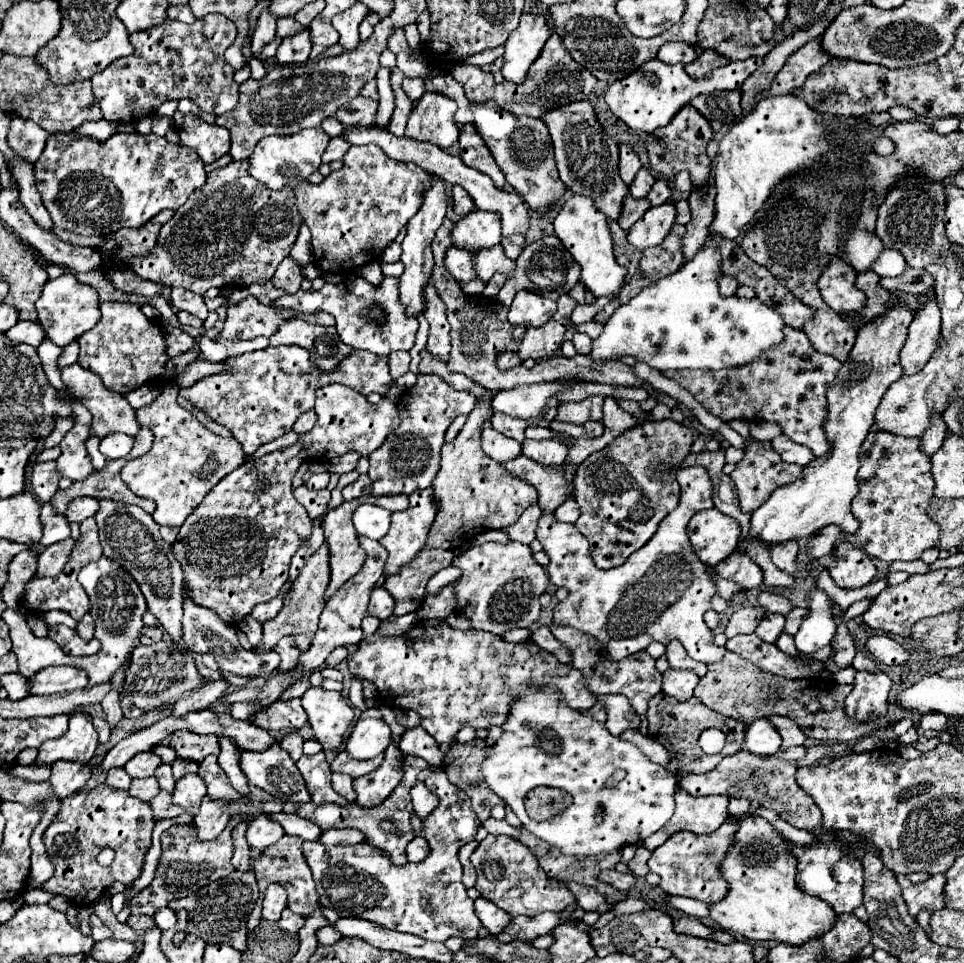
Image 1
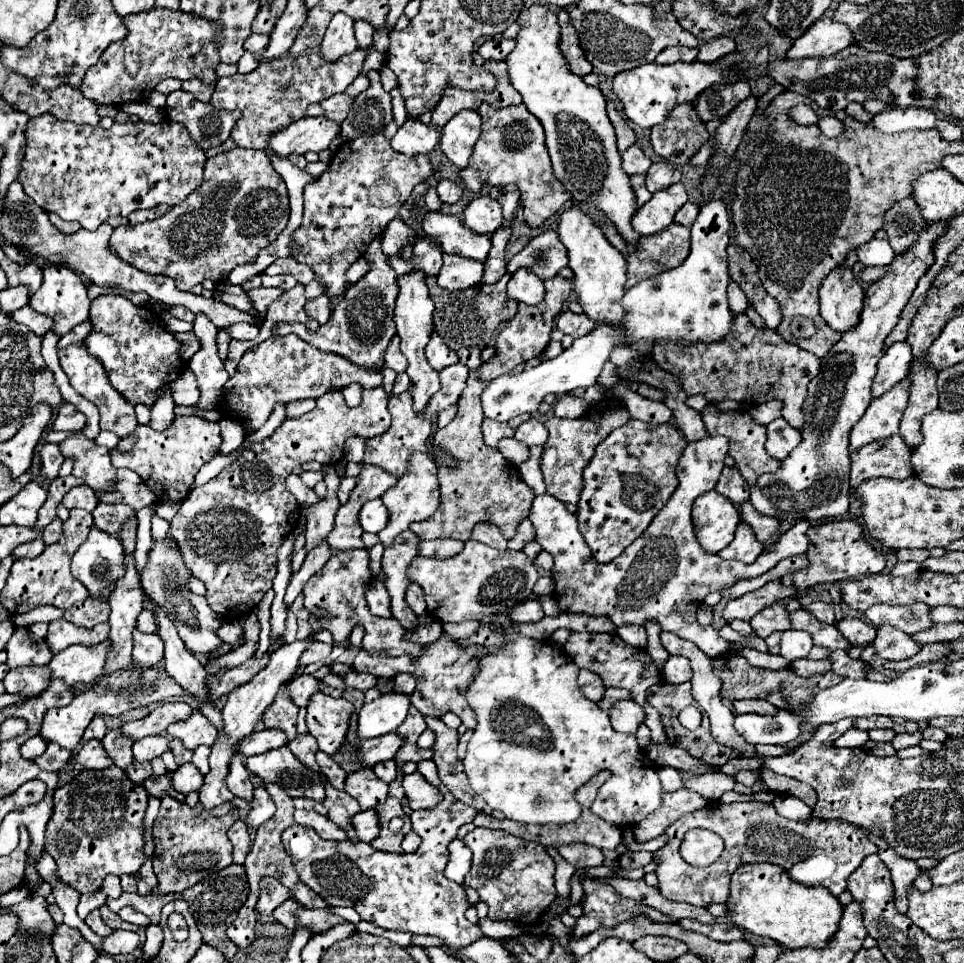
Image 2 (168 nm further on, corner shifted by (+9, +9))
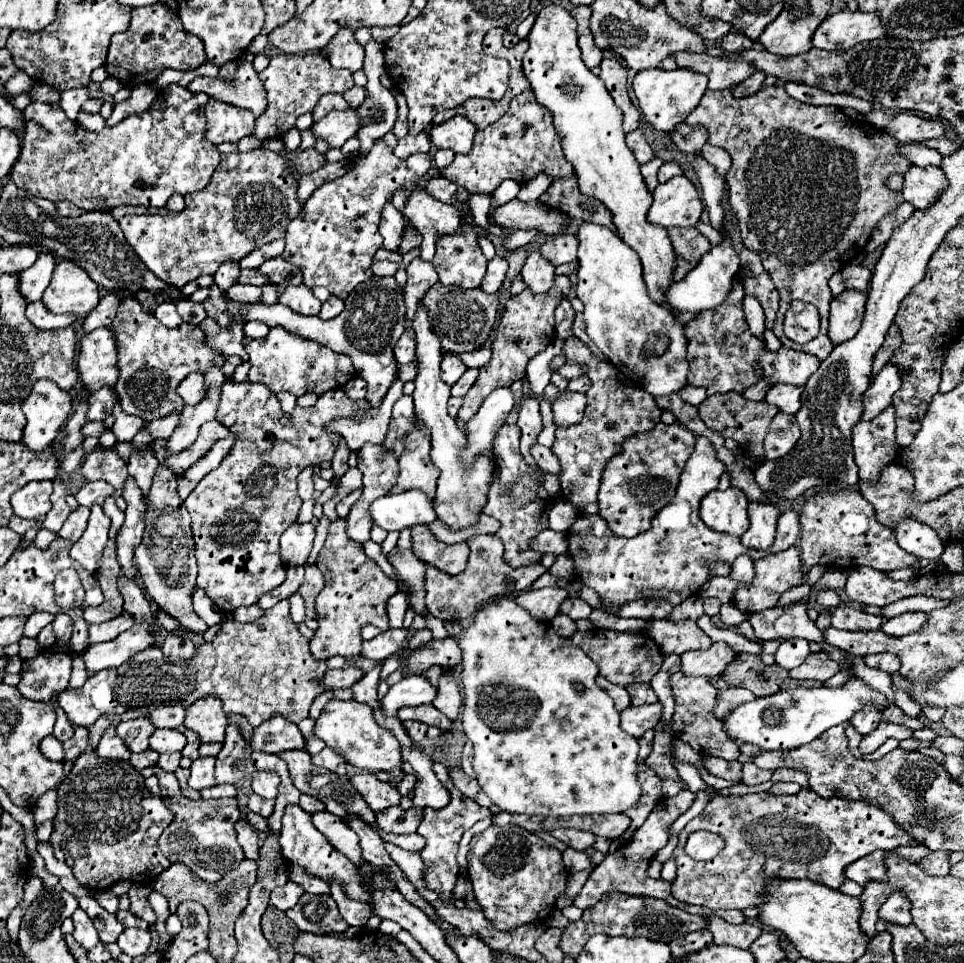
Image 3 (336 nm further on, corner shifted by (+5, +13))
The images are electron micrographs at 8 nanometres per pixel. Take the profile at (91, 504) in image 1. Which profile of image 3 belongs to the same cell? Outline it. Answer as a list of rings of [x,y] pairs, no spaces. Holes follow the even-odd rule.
[[[92,481],[92,483],[86,483],[86,485],[76,493],[76,499],[78,499],[80,505],[86,505],[86,507],[90,507],[90,505],[94,505],[94,503],[102,505],[104,499],[110,497],[112,493],[114,493],[114,487],[112,487],[110,483],[106,483],[106,481]]]

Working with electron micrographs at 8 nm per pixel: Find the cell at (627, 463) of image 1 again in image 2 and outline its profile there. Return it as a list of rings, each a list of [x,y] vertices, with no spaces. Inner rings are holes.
[[[628,421],[626,425],[614,429],[598,447],[590,463],[584,467],[582,473],[582,491],[576,509],[578,529],[584,541],[590,545],[592,555],[600,563],[608,563],[618,557],[636,537],[644,533],[656,513],[666,505],[668,497],[674,493],[678,479],[676,479],[676,465],[686,447],[684,435],[672,423],[644,423],[644,421]]]

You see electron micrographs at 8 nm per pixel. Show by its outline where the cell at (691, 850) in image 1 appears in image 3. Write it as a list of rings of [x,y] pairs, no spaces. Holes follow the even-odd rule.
[[[802,789],[796,795],[770,795],[770,793],[750,793],[750,795],[716,795],[704,807],[702,815],[694,817],[684,831],[678,835],[680,843],[674,849],[674,861],[678,865],[678,877],[672,883],[672,895],[690,905],[702,905],[710,909],[746,909],[764,903],[766,879],[808,879],[822,883],[826,887],[838,889],[844,881],[844,867],[856,859],[876,851],[876,849],[896,849],[902,845],[918,843],[912,835],[900,829],[894,817],[886,811],[880,811],[876,805],[850,799],[820,799],[810,789]],[[694,831],[712,831],[724,839],[724,849],[710,861],[694,861],[684,853],[688,835]]]

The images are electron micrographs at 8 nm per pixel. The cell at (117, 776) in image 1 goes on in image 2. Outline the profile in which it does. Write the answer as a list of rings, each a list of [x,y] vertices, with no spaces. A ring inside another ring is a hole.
[[[118,729],[116,731],[108,731],[106,737],[102,739],[102,743],[104,743],[104,749],[106,749],[108,757],[112,759],[112,763],[116,767],[126,769],[134,761],[132,759],[132,751],[130,751],[132,741],[130,739],[124,739]]]

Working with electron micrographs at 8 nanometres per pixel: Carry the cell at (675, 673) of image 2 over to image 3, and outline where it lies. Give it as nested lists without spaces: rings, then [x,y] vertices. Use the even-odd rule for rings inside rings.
[[[724,643],[724,653],[718,647],[706,649],[706,651],[688,651],[682,655],[682,673],[696,677],[696,675],[706,675],[706,677],[718,677],[726,669],[728,663],[736,653],[730,649],[728,643]]]

